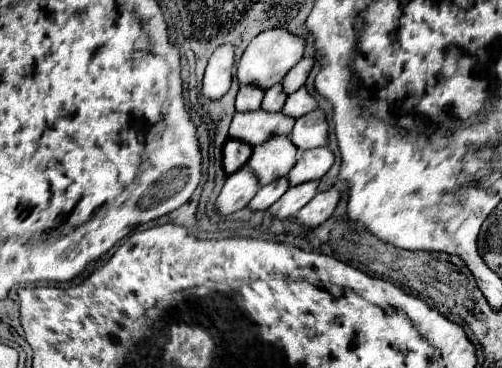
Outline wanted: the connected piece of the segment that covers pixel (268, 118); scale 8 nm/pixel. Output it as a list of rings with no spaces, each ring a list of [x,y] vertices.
[[[250,111],[236,113],[230,125],[230,139],[238,139],[248,143],[250,147],[262,145],[274,135],[290,135],[294,127],[294,119],[284,113],[266,113],[266,111]]]

